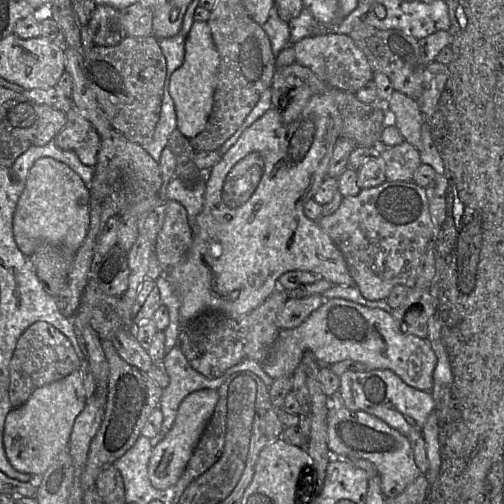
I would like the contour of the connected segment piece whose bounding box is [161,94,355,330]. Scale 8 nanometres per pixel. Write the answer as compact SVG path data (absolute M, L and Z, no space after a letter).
M315 95L313 96L291 123L285 123L274 108L266 111L258 120L243 131L238 141L222 155L220 161L210 169L209 178L206 183L204 202L201 212L193 219L189 219L189 225L192 231L192 243L187 251L185 259L172 269L162 271L161 276L170 283L173 290L180 300L180 327L189 325L193 320L206 312L216 312L224 314L230 318L239 319L252 310L260 306L277 288L277 280L279 277L289 271L306 271L318 275L321 279L325 279L334 285L339 286L355 286L347 268L342 252L333 242L330 236L324 232L317 224L317 221L308 219L303 211L303 204L308 199L314 200L314 195L323 180L327 176L327 168L332 155L333 147L340 137L342 129L342 117L338 110L337 104L331 95Z

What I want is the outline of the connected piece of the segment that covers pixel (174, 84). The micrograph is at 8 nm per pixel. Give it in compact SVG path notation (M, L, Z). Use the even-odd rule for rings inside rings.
M194 21L185 39L183 64L172 73L169 81L169 94L176 112L176 129L189 140L204 130L211 114L219 63L219 53L208 23Z

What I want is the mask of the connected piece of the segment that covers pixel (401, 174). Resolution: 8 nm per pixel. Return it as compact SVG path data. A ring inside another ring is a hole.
M403 141L394 146L379 146L378 149L372 151L377 153L384 169L384 175L387 181L411 181L413 173L421 164L419 151L411 144Z

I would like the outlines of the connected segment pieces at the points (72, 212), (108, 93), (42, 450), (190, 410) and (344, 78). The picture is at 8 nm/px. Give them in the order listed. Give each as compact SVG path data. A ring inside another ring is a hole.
M50 157L35 161L13 215L13 235L19 250L30 257L41 244L50 243L76 253L90 223L89 190L67 165Z
M155 36L124 37L114 46L94 45L82 63L83 76L111 127L139 145L151 140L159 120L166 71L166 59Z
M79 370L41 386L28 400L7 414L3 429L5 454L12 467L21 473L41 476L55 461L68 442L73 424L86 405L86 395Z
M205 388L192 392L181 401L171 429L152 449L148 463L148 477L154 488L158 490L171 488L180 479L197 443L213 416L218 399L217 390Z
M321 33L308 36L292 44L295 60L309 68L315 75L332 88L356 93L368 81L372 80L373 71L363 54L346 33Z

